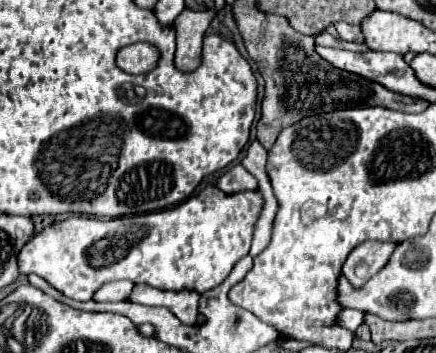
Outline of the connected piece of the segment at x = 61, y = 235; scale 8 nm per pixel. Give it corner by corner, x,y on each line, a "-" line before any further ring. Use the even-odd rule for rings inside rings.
206,186
170,210
122,216
116,220
70,216
62,222
54,222
26,242
18,254
18,272
38,274
58,292
74,300
90,300
102,284
112,280
130,280
134,284
148,284
158,290
206,292
216,288
230,274
232,266
248,254
260,208
262,196
256,190
226,196
214,186

